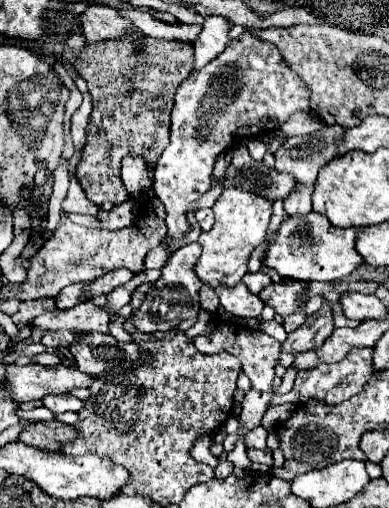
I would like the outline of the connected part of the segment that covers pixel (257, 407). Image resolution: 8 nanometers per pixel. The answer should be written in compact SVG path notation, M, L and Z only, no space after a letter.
M248 390L244 394L244 400L242 400L242 412L240 412L240 424L242 424L242 436L240 440L244 438L244 432L252 430L254 426L260 424L262 420L262 414L266 412L266 406L270 402L272 394L270 392L256 392L256 390Z

